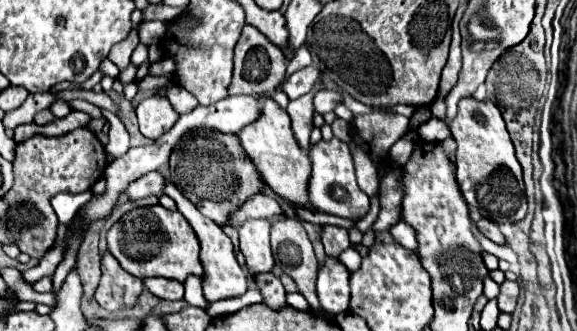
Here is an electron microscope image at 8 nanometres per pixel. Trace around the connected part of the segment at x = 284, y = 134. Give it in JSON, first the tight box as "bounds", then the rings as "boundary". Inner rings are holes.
{"bounds":[238,95,310,207],"boundary":[[[260,95],[260,105],[262,105],[262,109],[260,109],[260,117],[256,119],[256,123],[246,125],[238,133],[240,145],[244,147],[244,151],[256,165],[260,177],[272,187],[272,191],[276,195],[280,195],[288,203],[298,203],[298,205],[310,207],[308,193],[306,193],[306,185],[308,185],[308,177],[310,177],[308,153],[304,153],[296,145],[286,109],[282,109],[270,95]]]}

